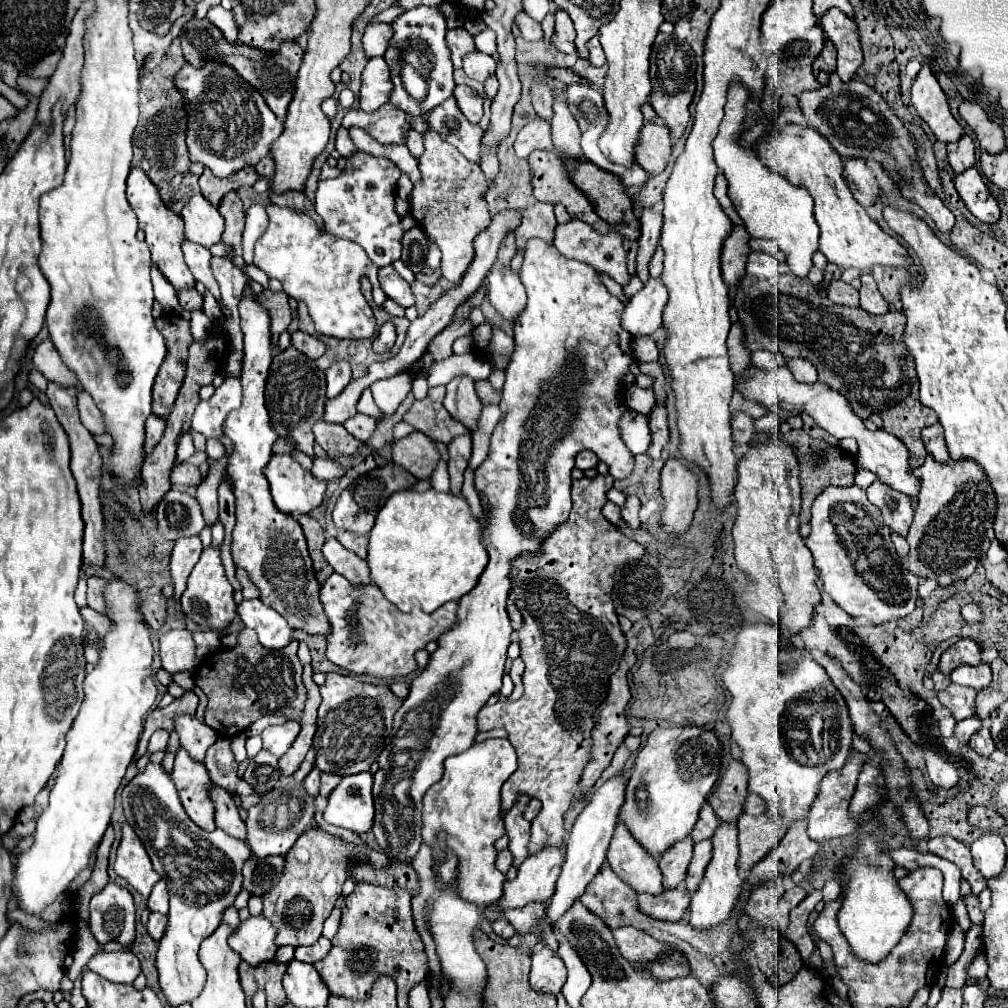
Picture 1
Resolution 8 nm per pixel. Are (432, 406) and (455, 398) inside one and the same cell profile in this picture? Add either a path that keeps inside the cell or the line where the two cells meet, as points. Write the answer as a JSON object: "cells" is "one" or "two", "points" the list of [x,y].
{"cells":"two","points":[[445,387],[444,408],[446,408],[447,413],[455,421],[461,422],[466,426],[469,433]]}

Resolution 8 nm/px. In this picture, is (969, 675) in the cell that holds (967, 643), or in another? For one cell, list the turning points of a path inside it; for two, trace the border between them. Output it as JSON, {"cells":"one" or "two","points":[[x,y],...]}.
{"cells":"two","points":[[950,677],[952,675],[952,672],[955,669],[958,669],[958,666],[979,666],[983,661]]}

